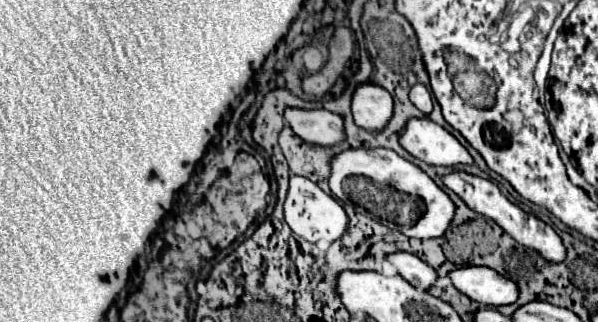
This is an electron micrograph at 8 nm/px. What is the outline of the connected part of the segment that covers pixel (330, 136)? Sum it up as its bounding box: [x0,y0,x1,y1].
[287,108,345,146]

